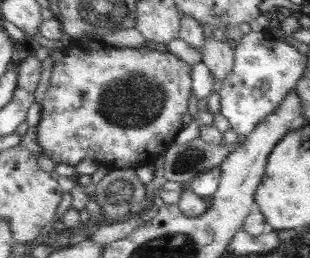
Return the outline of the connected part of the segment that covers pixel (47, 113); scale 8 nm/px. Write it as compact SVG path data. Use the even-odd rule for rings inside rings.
M91 36L81 37L77 39L72 37L66 48L62 50L63 58L55 62L52 66L51 76L49 78L49 88L42 101L42 116L38 122L38 138L39 145L43 148L44 154L52 159L55 163L68 164L76 167L82 160L91 159L98 161L109 169L136 168L139 165L146 165L155 162L155 159L163 155L173 141L177 138L177 134L183 128L183 118L189 112L189 98L193 93L192 73L194 68L189 66L185 60L177 58L175 54L169 51L149 50L147 46L141 45L137 48L121 48L110 45L104 40L96 41Z

